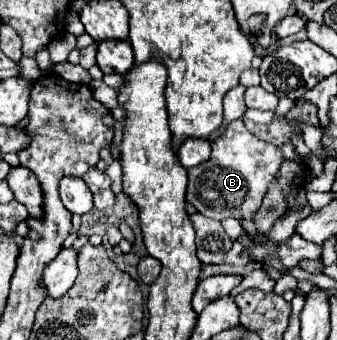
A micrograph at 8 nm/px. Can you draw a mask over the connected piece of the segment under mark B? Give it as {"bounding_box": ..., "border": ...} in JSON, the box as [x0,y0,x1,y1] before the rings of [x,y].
{"bounding_box":[186,120,282,220],"border":[[[244,120],[228,122],[226,130],[212,142],[210,160],[194,170],[188,170],[188,190],[186,200],[206,218],[222,220],[222,218],[248,218],[252,220],[256,210],[260,208],[262,196],[270,184],[270,180],[278,174],[282,164],[282,152],[258,140],[244,126]]]}

